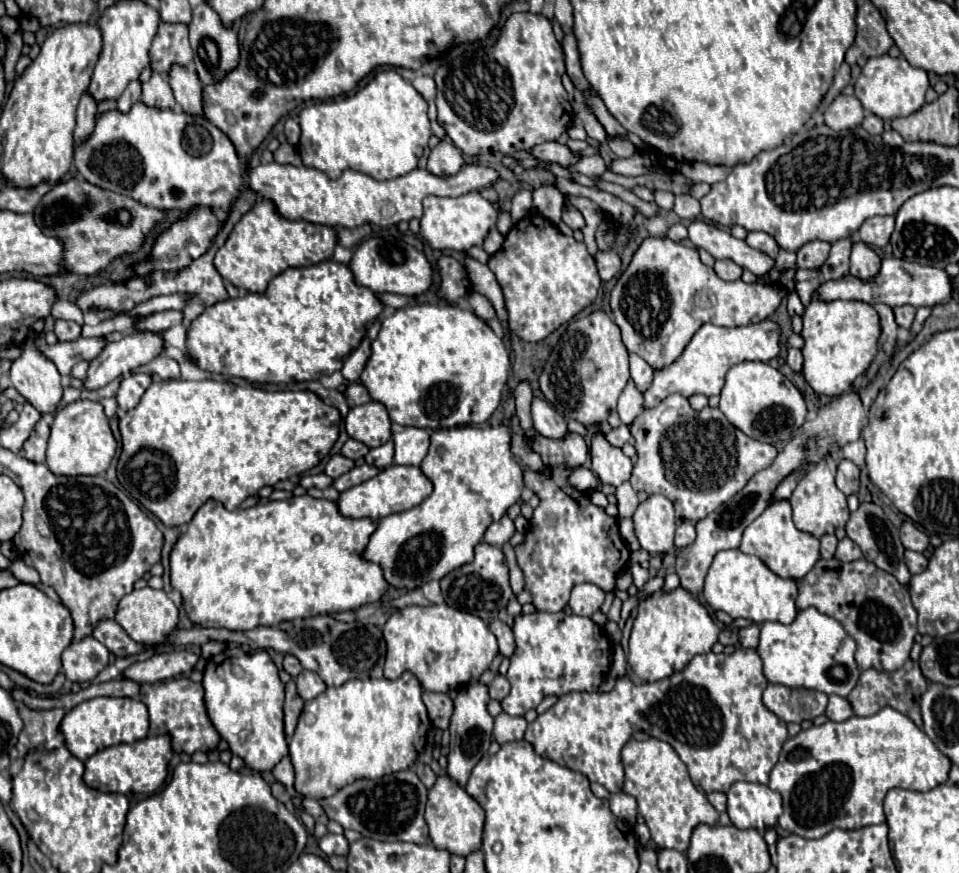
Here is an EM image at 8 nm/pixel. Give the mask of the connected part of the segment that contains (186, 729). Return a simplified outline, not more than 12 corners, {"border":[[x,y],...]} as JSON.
{"border":[[186,677],[144,683],[150,735],[174,753],[212,751],[204,687]]}

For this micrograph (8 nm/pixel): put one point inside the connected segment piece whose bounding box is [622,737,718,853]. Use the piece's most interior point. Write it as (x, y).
(667, 799)

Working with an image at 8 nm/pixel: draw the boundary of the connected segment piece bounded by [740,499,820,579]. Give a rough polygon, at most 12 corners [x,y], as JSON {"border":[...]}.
{"border":[[790,501],[744,529],[740,551],[784,579],[802,579],[820,541],[794,527]]}

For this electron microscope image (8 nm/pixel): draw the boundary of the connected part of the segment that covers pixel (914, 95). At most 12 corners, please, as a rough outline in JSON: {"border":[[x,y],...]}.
{"border":[[866,61],[854,89],[866,111],[906,117],[924,105],[924,69]]}

